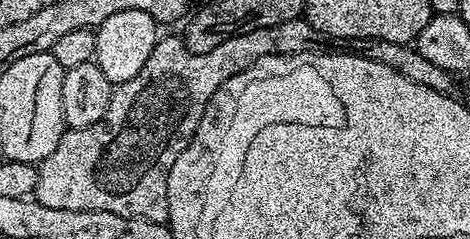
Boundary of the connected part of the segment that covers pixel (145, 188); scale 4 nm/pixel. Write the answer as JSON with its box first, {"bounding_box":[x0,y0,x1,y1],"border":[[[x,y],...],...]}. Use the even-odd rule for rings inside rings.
{"bounding_box":[37,17,328,223],"border":[[[305,17],[284,20],[284,24],[268,28],[256,28],[247,34],[234,34],[228,40],[216,44],[216,48],[207,54],[194,54],[187,50],[181,37],[159,37],[144,68],[140,68],[132,80],[113,87],[108,112],[104,112],[101,120],[88,128],[67,129],[60,144],[56,144],[56,152],[52,152],[52,156],[45,158],[38,166],[37,202],[44,204],[44,208],[107,210],[120,216],[165,223],[168,219],[168,172],[172,172],[176,156],[180,156],[180,152],[184,152],[192,140],[200,124],[200,116],[204,116],[204,108],[217,90],[232,76],[244,72],[244,68],[264,56],[325,54],[328,50],[326,45],[326,35],[312,28]]]}

